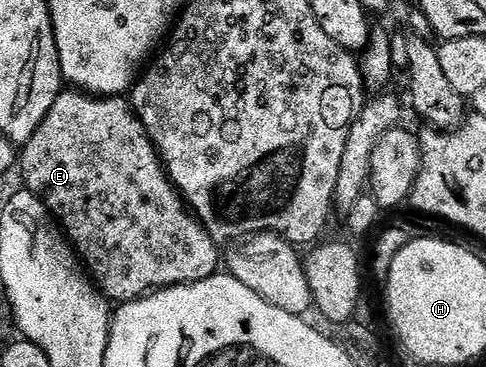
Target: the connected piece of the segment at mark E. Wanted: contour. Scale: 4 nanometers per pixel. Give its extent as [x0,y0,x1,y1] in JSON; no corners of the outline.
[17,91,221,303]

